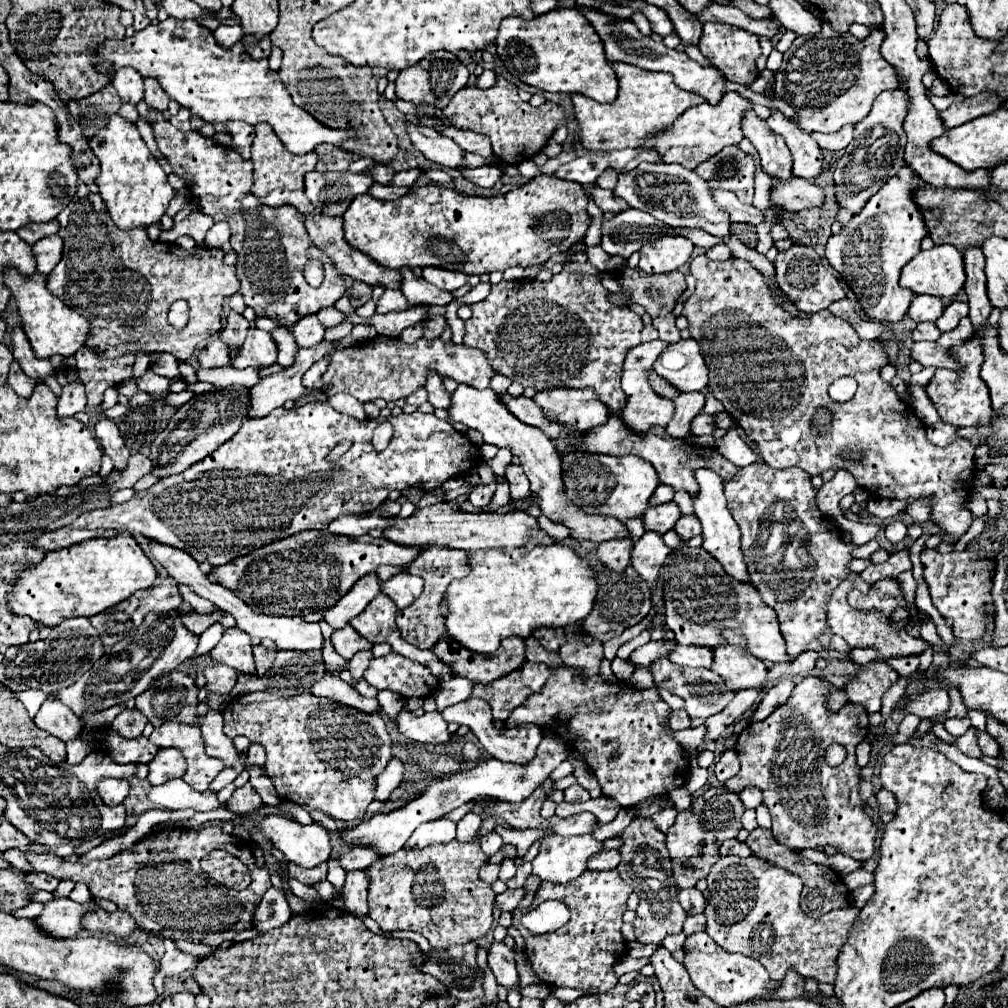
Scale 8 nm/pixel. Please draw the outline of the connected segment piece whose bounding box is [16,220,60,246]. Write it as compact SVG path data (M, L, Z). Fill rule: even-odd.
M50 220L48 224L28 224L28 226L24 226L24 228L18 228L16 234L18 234L24 242L28 242L28 244L32 246L36 240L40 240L40 238L44 238L44 236L50 236L50 234L56 234L58 228L60 228L58 220Z

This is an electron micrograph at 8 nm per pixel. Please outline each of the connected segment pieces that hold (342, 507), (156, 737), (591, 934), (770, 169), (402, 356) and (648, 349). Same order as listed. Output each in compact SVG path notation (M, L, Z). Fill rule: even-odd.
M306 402L294 410L278 408L260 420L244 422L232 440L212 452L212 456L206 456L200 464L194 464L176 476L162 478L152 488L136 492L128 502L86 512L70 526L42 534L34 544L50 552L88 538L98 538L104 530L114 528L118 532L142 534L160 544L180 548L196 562L222 566L254 548L272 544L272 540L282 540L302 530L326 530L338 516L370 514L386 502L392 490L410 486L422 488L424 492L438 490L448 478L464 474L466 468L478 462L478 448L468 442L462 432L454 430L450 422L438 420L434 414L422 414L420 410L412 414L402 412L390 416L388 422L394 426L394 436L384 452L376 452L370 440L372 418L358 422L352 416L336 412L328 402Z
M164 722L162 726L154 728L150 740L156 746L174 746L184 754L188 764L184 772L184 782L188 782L198 792L204 792L218 776L218 772L224 770L222 760L206 754L198 724Z
M616 870L608 872L584 872L576 880L568 884L550 884L542 882L530 908L514 910L514 926L520 930L522 938L526 940L526 956L532 964L536 976L548 986L566 986L574 990L582 990L586 994L608 992L618 984L618 976L614 974L612 966L624 956L626 944L620 932L622 914L628 910L626 900L632 894L632 888L620 878ZM544 900L560 900L564 902L572 918L566 926L556 932L548 934L530 934L522 926L522 916L536 908Z
M748 112L744 116L744 136L754 144L760 156L762 170L776 178L776 180L788 180L794 178L792 174L792 156L790 150L780 138L780 134L772 132L764 120L760 120L754 112Z
M420 338L414 344L404 344L402 340L396 340L392 344L384 344L378 340L370 340L362 346L342 348L328 356L330 364L326 374L322 376L322 392L326 396L334 396L338 392L352 394L356 400L398 400L412 394L416 388L424 386L424 378L428 370L436 370L440 376L450 376L456 382L472 384L478 390L484 390L490 386L490 378L494 376L494 370L488 362L488 356L484 352L476 352L476 348L468 348L464 344L454 342L442 342L440 338L426 340Z
M652 340L646 344L638 344L636 348L632 348L624 360L624 370L622 370L622 390L628 396L628 404L624 406L624 410L620 412L624 422L634 430L634 432L646 432L650 426L666 426L670 422L670 418L674 416L674 402L666 400L662 396L658 396L652 386L650 386L650 374L654 372L652 364L656 362L656 358L660 356L660 352L664 352L664 348L668 348L670 344L664 340Z

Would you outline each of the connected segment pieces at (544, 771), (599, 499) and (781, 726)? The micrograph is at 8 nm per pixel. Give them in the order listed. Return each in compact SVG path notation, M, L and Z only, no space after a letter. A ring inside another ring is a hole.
M550 736L550 738L542 738L542 742L538 744L538 750L536 750L536 756L528 764L508 764L508 762L502 762L496 758L480 760L478 766L474 766L466 772L454 774L448 780L434 780L430 788L426 788L416 800L408 802L404 808L392 810L388 814L374 814L370 820L344 830L340 838L351 846L374 846L378 850L378 854L382 854L382 856L394 854L406 844L406 840L412 836L412 832L416 830L418 824L442 818L442 814L466 804L478 796L492 796L492 798L506 800L506 802L522 802L536 790L536 786L540 786L550 776L550 772L558 764L562 764L566 760L566 756L568 756L568 748L564 748L564 744L560 744L560 740Z
M568 452L562 456L564 494L578 508L588 514L612 516L626 524L638 518L648 508L648 498L658 486L658 476L652 464L640 460L640 456L604 456L588 452Z
M808 676L796 684L786 704L776 708L768 718L746 726L736 740L736 752L738 752L742 768L734 778L726 782L726 788L732 792L740 792L744 786L756 786L764 792L764 804L768 806L772 814L772 832L780 844L792 850L818 848L818 846L830 844L838 852L864 862L874 854L876 826L864 814L862 800L858 796L860 768L856 764L854 748L868 734L868 712L862 704L854 704L854 702L844 704L840 712L832 712L828 708L828 688L830 684L824 678ZM832 742L846 746L846 752L848 752L846 760L836 768L830 768L824 762L826 748Z

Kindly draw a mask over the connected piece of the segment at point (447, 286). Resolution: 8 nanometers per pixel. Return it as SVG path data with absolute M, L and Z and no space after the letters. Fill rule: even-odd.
M428 266L424 268L424 280L438 286L438 288L444 288L448 292L464 286L468 282L468 276L464 276L464 272L450 272L446 268L436 268L436 266Z

